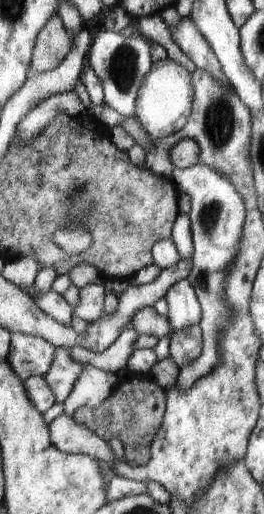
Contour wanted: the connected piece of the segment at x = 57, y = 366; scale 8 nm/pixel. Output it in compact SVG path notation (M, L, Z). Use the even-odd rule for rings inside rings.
M56 348L49 372L43 376L49 384L55 404L63 404L67 400L79 374L83 372L84 364L71 358L71 352L67 348Z

